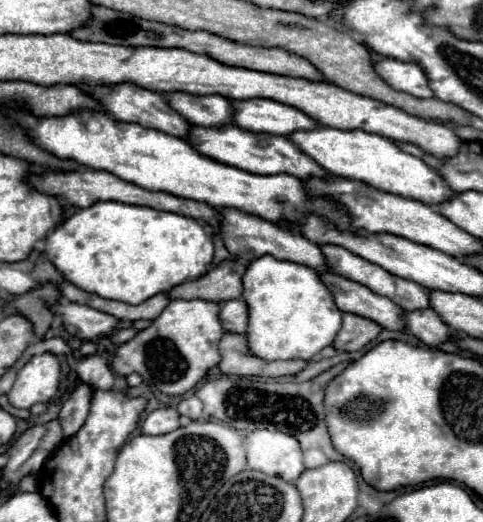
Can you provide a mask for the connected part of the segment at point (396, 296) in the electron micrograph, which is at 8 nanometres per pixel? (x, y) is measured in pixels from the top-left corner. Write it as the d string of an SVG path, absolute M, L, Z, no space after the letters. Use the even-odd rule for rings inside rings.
M325 244L321 246L321 254L325 256L325 262L329 268L333 268L331 272L339 274L339 276L345 276L349 280L355 280L363 286L367 286L369 290L373 290L375 294L379 296L387 296L389 300L393 300L397 306L401 306L403 310L421 310L421 308L427 308L429 306L429 290L423 288L421 284L417 282L411 282L411 280L405 280L405 278L399 278L395 274L389 274L387 270L383 270L381 266L377 264L371 264L367 260L363 260L361 256L341 248L341 246L333 246L333 244Z

